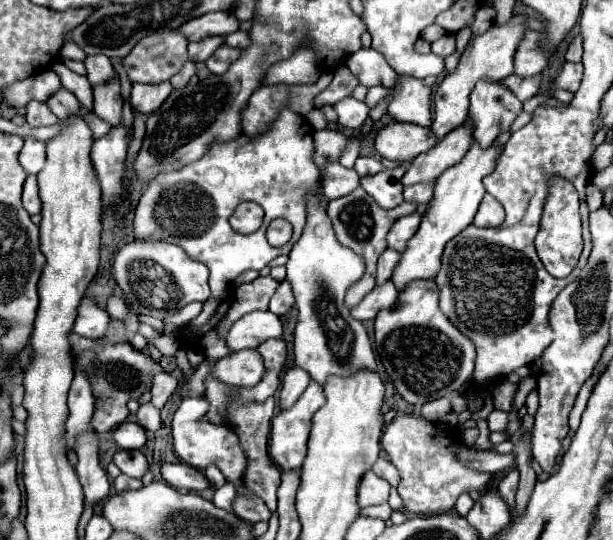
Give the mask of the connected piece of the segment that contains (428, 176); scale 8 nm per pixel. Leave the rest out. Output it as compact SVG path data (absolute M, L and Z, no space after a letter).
M463 123L461 127L447 133L433 149L415 157L401 179L403 185L417 185L417 183L435 185L437 177L445 169L457 165L465 157L465 153L473 143L471 131L473 129L469 129L469 123Z

